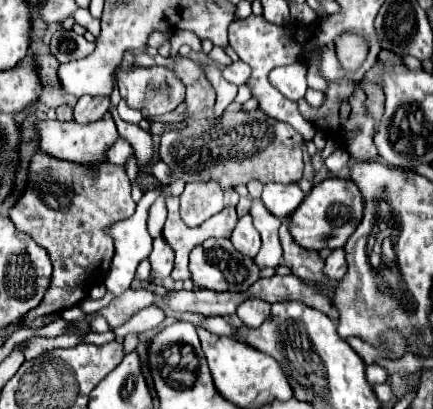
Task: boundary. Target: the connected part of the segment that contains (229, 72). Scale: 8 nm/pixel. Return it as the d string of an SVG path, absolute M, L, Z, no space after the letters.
M233 62L231 66L227 66L223 70L223 78L235 86L241 86L249 80L251 76L251 68L245 64L245 62Z

